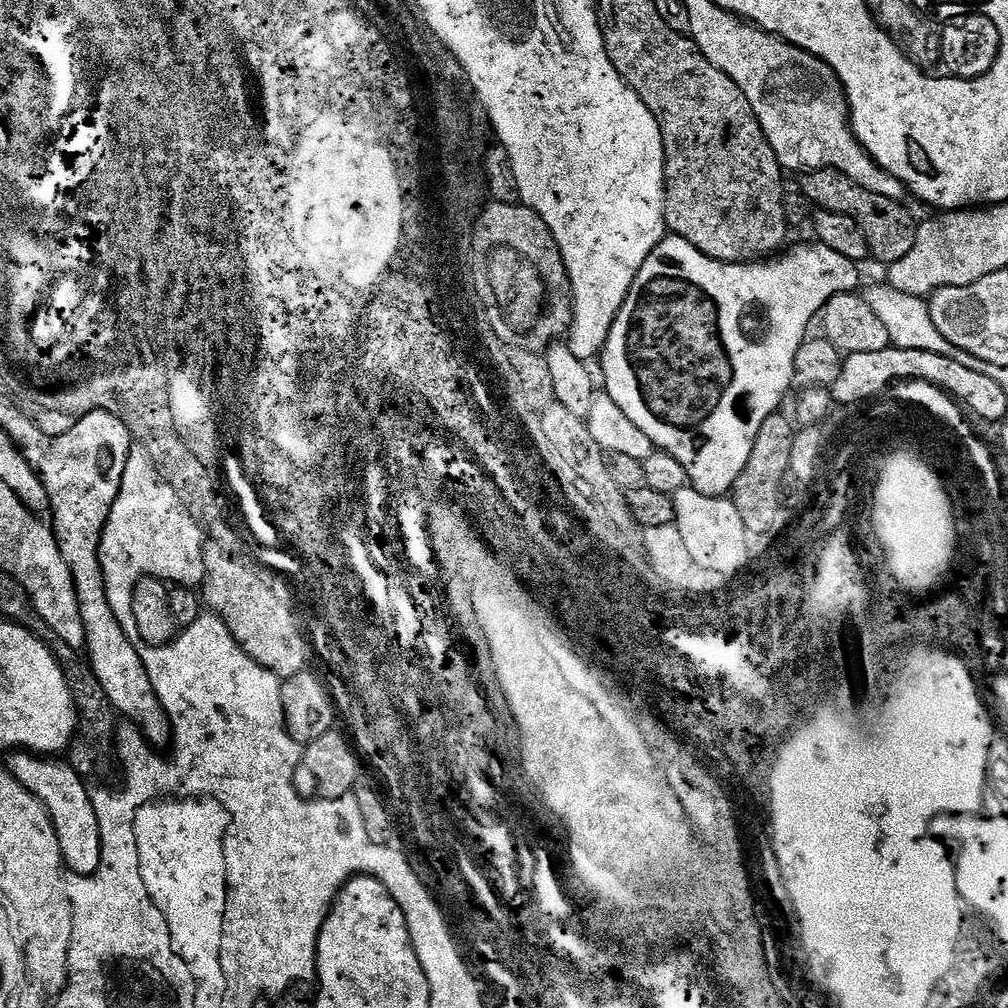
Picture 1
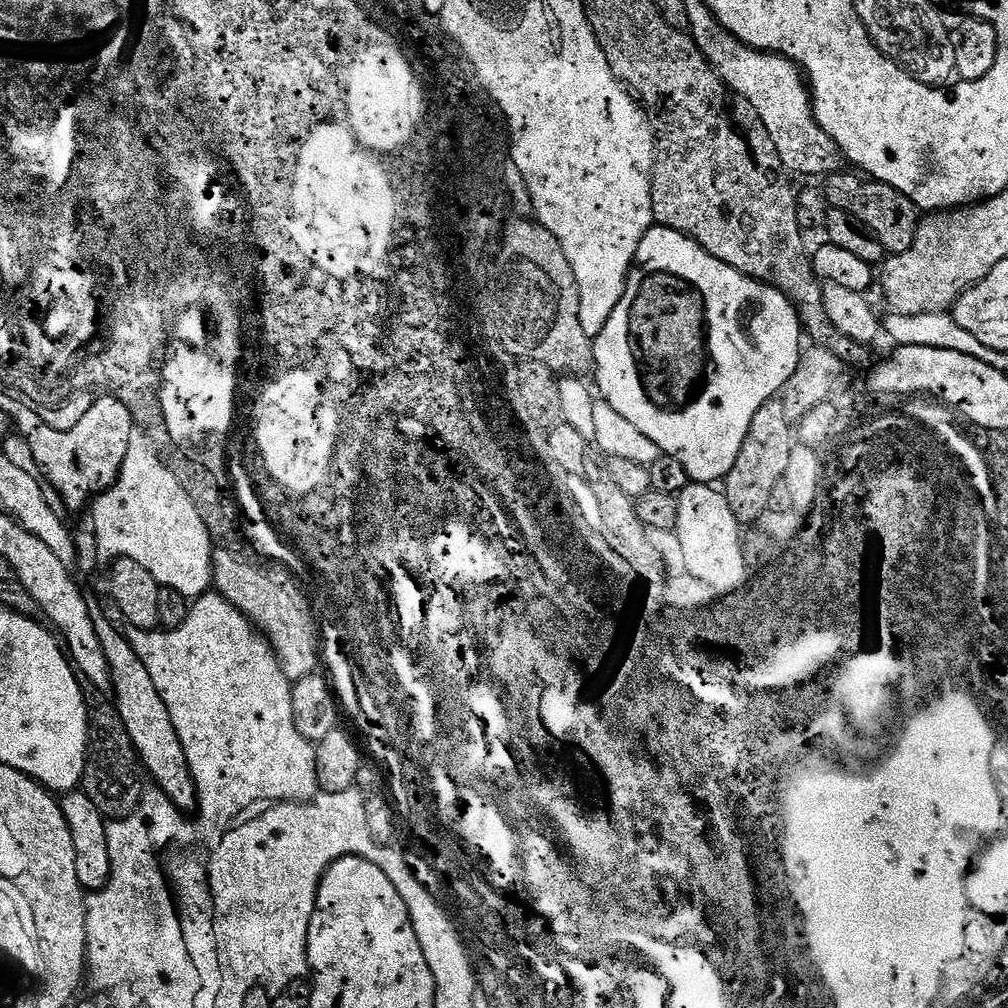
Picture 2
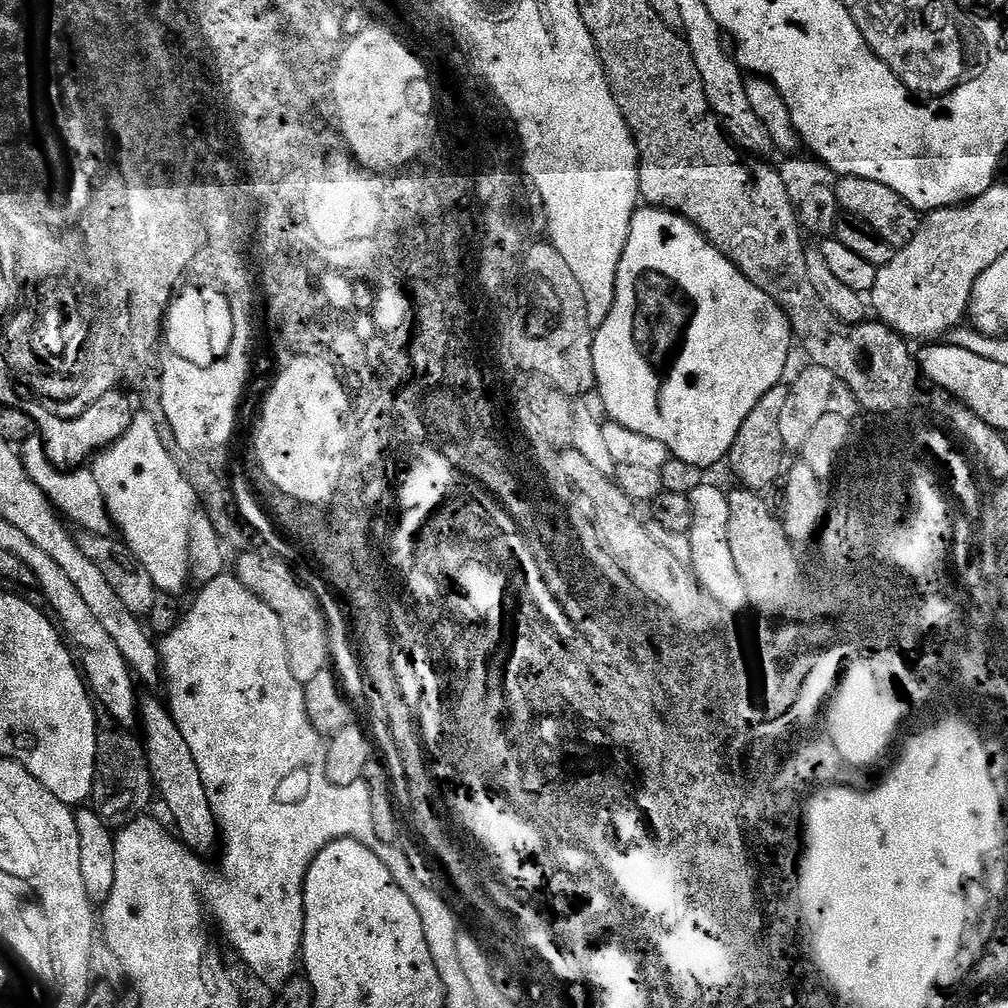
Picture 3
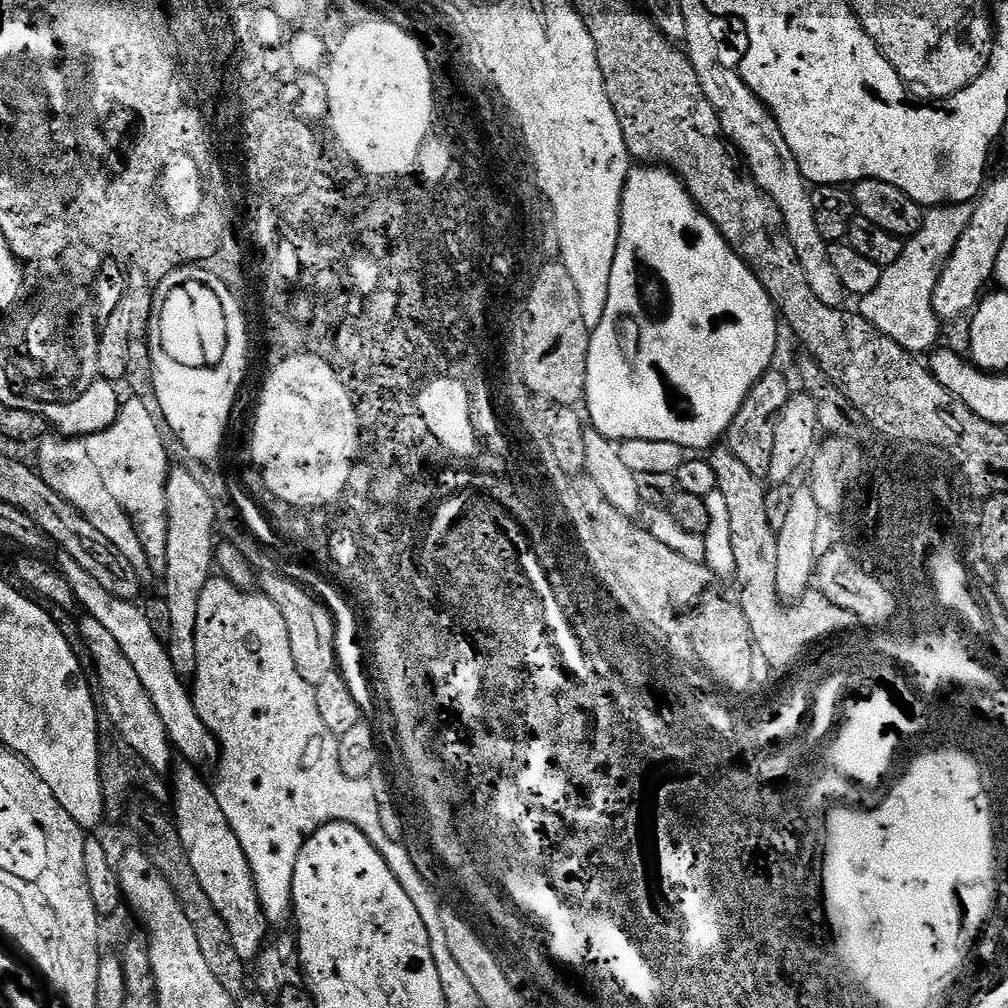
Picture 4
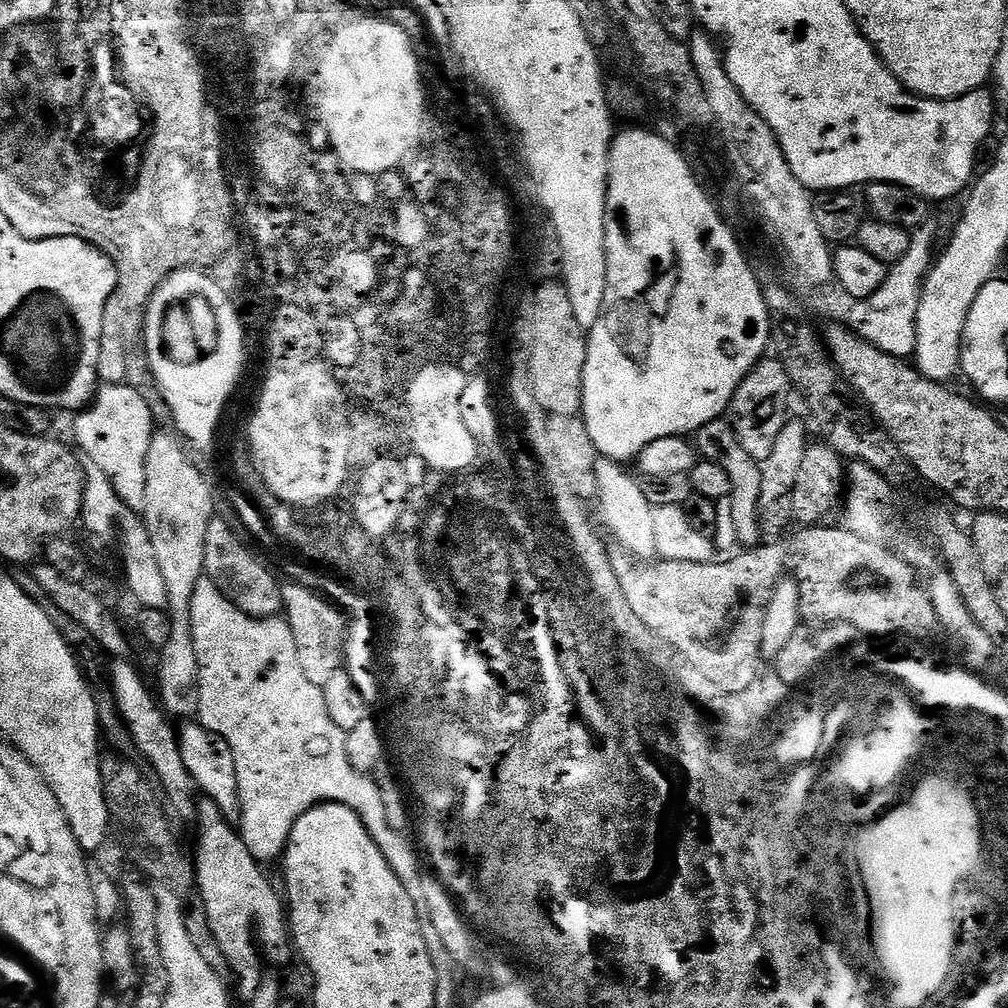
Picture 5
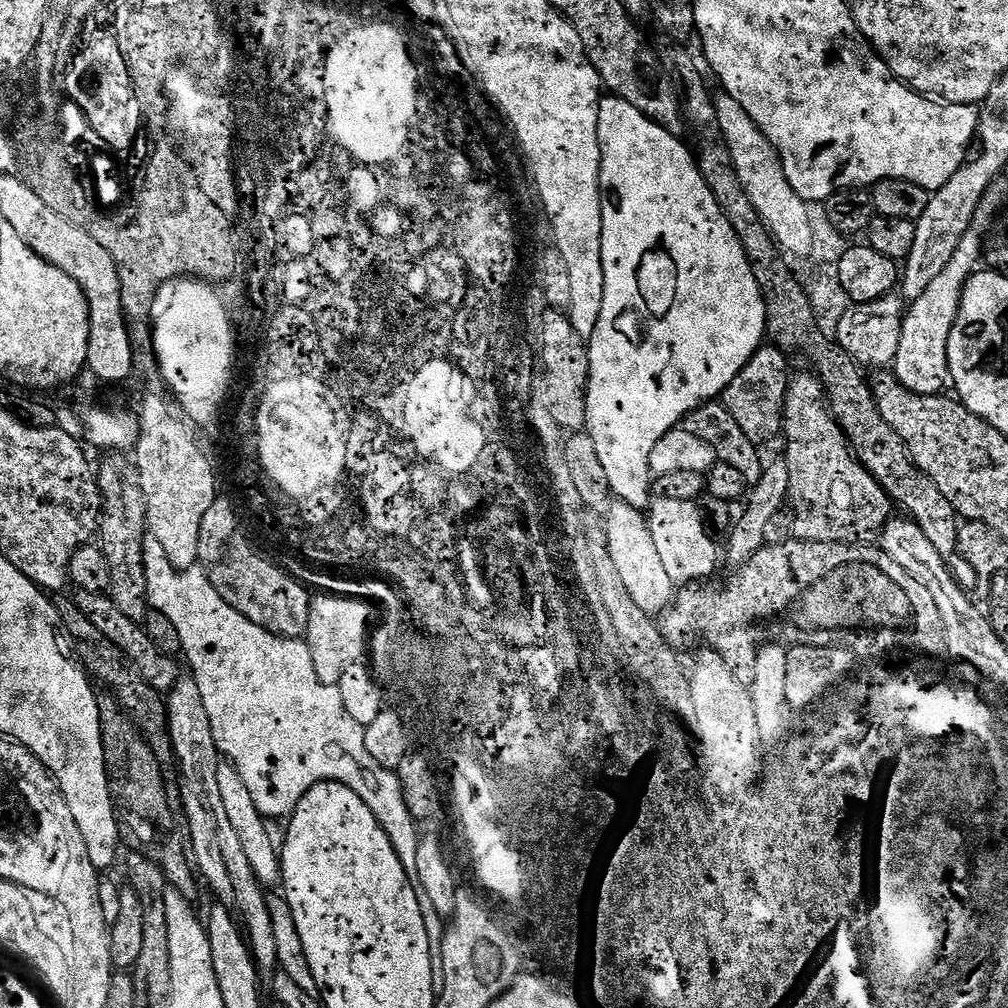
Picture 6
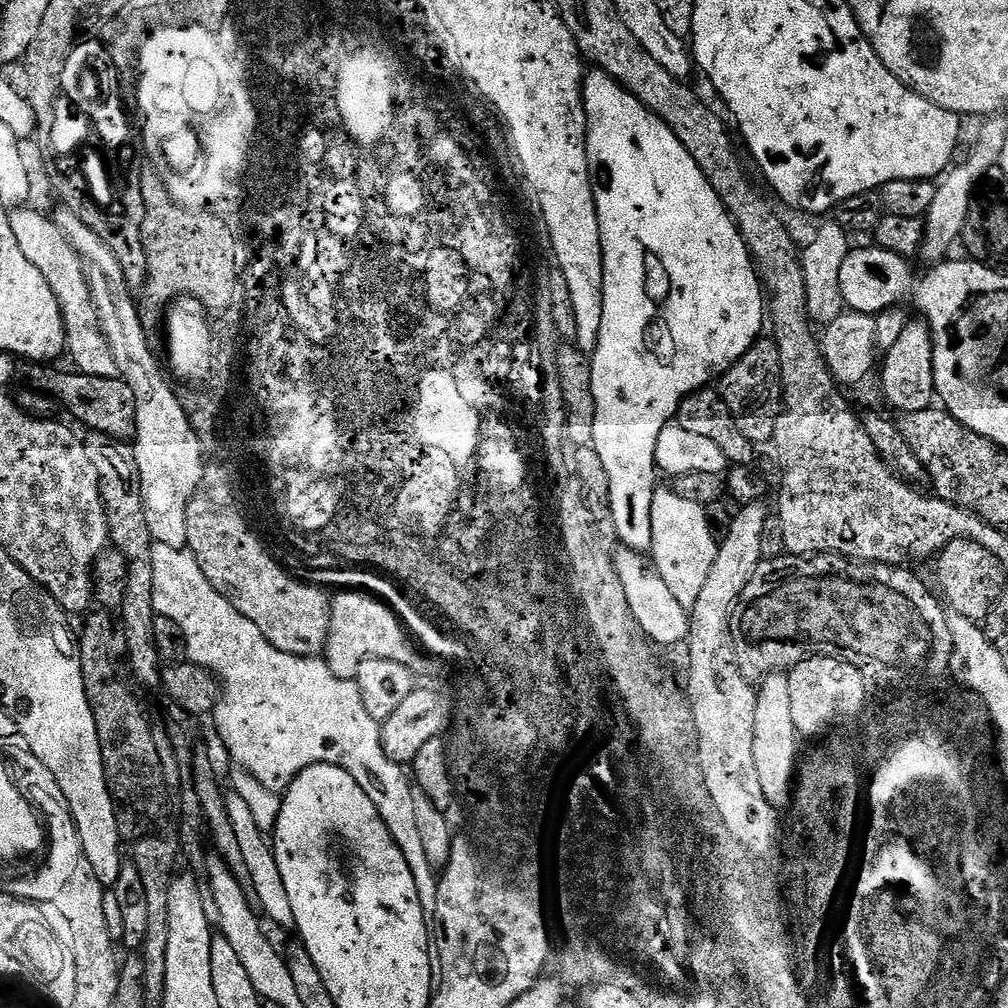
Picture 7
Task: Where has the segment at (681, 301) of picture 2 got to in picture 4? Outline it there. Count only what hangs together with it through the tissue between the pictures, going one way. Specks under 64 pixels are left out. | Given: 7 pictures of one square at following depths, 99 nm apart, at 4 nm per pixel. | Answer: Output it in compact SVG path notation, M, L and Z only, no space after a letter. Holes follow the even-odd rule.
M636 166L631 169L624 183L624 193L622 194L622 206L620 207L620 233L618 234L618 250L614 254L614 266L610 270L610 294L606 298L606 314L602 314L602 322L598 322L596 328L591 329L590 350L588 351L588 365L586 366L586 390L584 391L583 403L588 404L588 416L591 427L598 430L598 434L602 434L607 440L613 442L623 442L625 440L653 440L654 442L674 442L678 447L685 450L691 448L711 449L713 446L719 445L722 438L727 437L728 428L734 422L734 418L738 414L738 410L742 410L742 402L746 402L746 398L750 394L752 387L765 376L773 367L772 359L776 356L776 320L778 324L778 313L776 307L773 306L772 300L766 294L766 290L762 286L762 282L758 282L756 275L749 270L746 262L742 262L742 258L738 258L738 254L732 247L722 238L722 234L714 226L714 222L710 222L710 218L706 218L706 214L702 212L696 203L690 198L690 194L684 189L682 183L677 176L668 171L667 168L659 166Z

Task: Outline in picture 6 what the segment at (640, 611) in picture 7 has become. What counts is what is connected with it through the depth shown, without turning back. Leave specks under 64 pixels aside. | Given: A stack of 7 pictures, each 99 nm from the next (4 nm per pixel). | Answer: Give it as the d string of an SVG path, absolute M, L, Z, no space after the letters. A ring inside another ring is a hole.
M613 503L607 509L608 540L606 547L613 559L614 567L618 570L618 580L625 586L624 594L641 612L655 614L660 612L672 600L674 585L670 574L662 566L662 558L654 546L654 538L648 529L648 521L641 509L629 504Z

